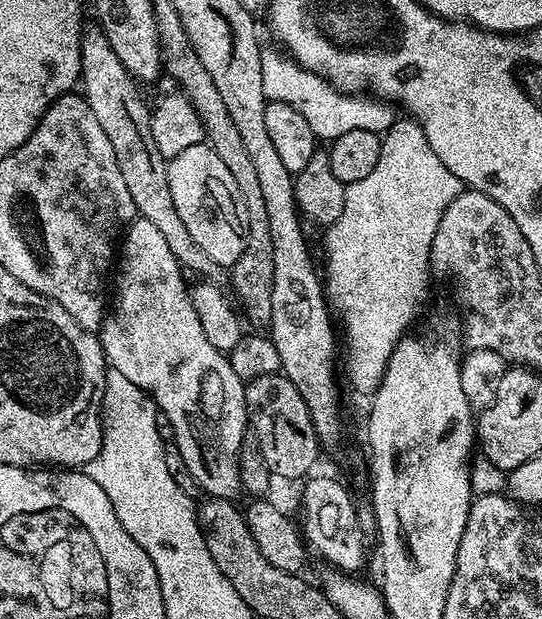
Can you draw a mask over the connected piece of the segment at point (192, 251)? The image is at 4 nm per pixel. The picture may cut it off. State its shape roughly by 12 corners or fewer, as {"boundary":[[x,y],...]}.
{"boundary":[[81,35],[80,84],[139,216],[182,270],[223,273],[175,211],[150,102],[107,35]]}

